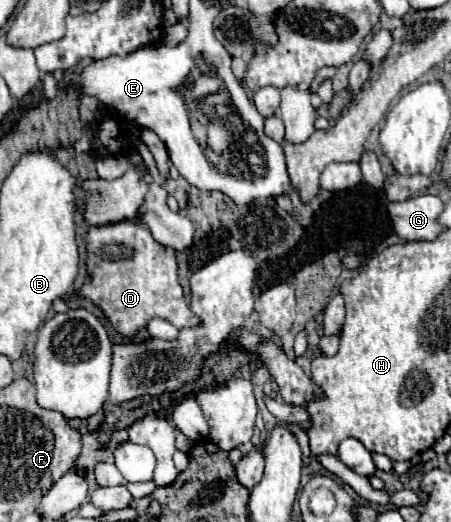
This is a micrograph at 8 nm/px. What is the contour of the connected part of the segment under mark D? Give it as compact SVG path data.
M121 221L121 223L105 225L105 227L89 227L89 231L85 233L85 243L87 243L87 259L85 259L87 269L85 269L85 273L89 275L89 281L85 281L81 285L77 295L93 301L109 317L109 321L117 333L121 333L125 337L133 337L141 329L145 329L147 323L155 317L167 319L177 329L197 327L201 323L199 317L185 303L183 289L181 289L179 277L177 277L175 251L161 247L151 237L151 231L147 229L147 225L135 223L135 221Z

